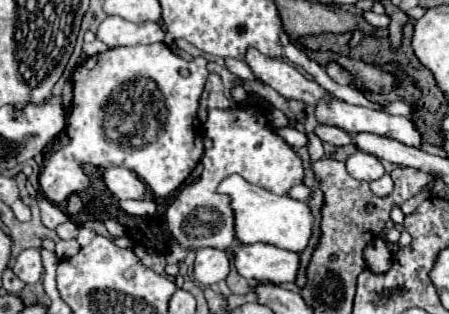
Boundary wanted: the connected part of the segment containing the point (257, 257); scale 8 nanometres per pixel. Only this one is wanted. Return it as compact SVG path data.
M243 244L235 250L235 268L243 278L259 282L295 282L299 254L271 244Z

